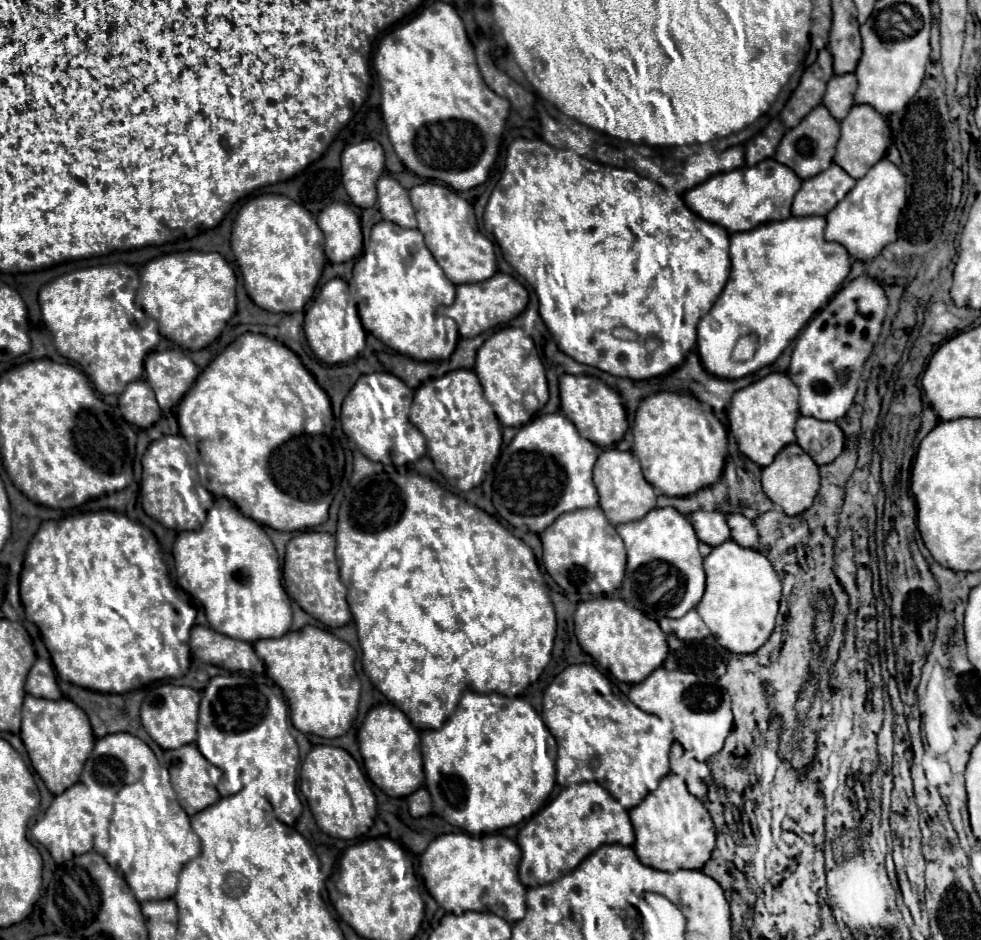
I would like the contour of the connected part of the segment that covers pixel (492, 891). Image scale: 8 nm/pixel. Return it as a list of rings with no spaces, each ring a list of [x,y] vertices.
[[[466,832],[458,834],[442,834],[438,836],[420,856],[420,876],[424,878],[426,890],[430,896],[452,914],[464,914],[468,910],[476,912],[494,912],[496,916],[504,918],[506,922],[518,922],[526,914],[526,888],[520,884],[518,878],[518,864],[520,864],[520,848],[516,842],[502,834],[490,834],[490,836],[470,836]]]

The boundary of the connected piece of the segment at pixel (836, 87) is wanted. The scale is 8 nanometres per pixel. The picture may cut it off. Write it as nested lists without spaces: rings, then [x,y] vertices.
[[[854,74],[832,76],[822,104],[832,112],[832,116],[836,120],[842,120],[854,106],[854,92],[856,92],[856,76]]]

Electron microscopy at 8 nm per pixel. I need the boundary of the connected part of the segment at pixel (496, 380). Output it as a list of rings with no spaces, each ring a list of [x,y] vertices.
[[[506,326],[494,332],[476,354],[474,372],[478,374],[484,394],[502,426],[522,426],[532,418],[532,414],[528,414],[524,408],[524,394],[532,392],[542,406],[548,402],[548,382],[542,360],[524,360],[526,356],[530,356],[530,352],[534,352],[532,338],[522,328]]]

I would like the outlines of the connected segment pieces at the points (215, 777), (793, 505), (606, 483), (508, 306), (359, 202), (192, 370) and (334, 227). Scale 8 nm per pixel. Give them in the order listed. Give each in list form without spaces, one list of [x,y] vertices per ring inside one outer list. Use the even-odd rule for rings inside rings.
[[[196,741],[186,744],[182,748],[176,748],[176,750],[166,750],[164,764],[170,770],[170,782],[172,782],[172,788],[176,792],[176,800],[180,802],[180,806],[184,808],[184,812],[188,816],[194,816],[196,812],[212,806],[216,800],[226,797],[220,796],[220,792],[216,788],[222,780],[222,770],[216,768],[214,764],[210,764],[208,760],[204,760],[204,756],[200,756]]]
[[[788,444],[778,452],[778,456],[770,466],[762,468],[762,488],[766,496],[774,504],[778,504],[788,516],[796,516],[806,508],[810,508],[818,494],[818,488],[820,488],[818,464],[798,444]]]
[[[618,448],[602,450],[594,466],[594,484],[600,494],[600,508],[604,510],[610,524],[622,524],[640,520],[652,508],[656,508],[656,490],[646,482],[640,470],[640,462],[632,452],[622,452]]]
[[[496,272],[492,278],[488,278],[484,282],[460,284],[456,288],[456,302],[446,308],[446,314],[458,324],[460,336],[474,338],[474,336],[486,332],[488,328],[510,322],[512,318],[516,318],[518,314],[524,312],[526,304],[528,304],[526,288],[516,278],[512,278],[510,274]]]
[[[376,140],[352,144],[342,152],[342,186],[358,208],[376,204],[376,180],[384,172],[384,152]]]
[[[180,348],[150,352],[144,370],[162,410],[174,408],[198,378],[196,364]]]
[[[328,204],[318,216],[318,226],[324,232],[324,252],[330,262],[346,262],[362,252],[360,220],[348,204]]]

